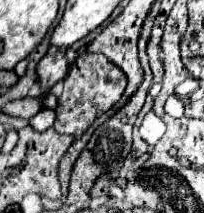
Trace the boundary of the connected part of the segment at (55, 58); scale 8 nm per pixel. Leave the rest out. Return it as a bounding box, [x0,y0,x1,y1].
[37,51,67,91]

